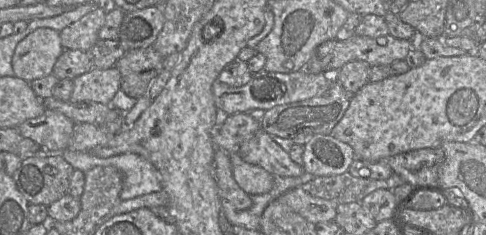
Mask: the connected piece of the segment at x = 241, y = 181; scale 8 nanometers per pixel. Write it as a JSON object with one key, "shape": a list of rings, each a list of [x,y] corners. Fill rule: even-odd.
{"shape":[[[230,153],[233,177],[237,184],[249,195],[269,192],[275,177],[262,167],[245,162],[238,153]]]}

